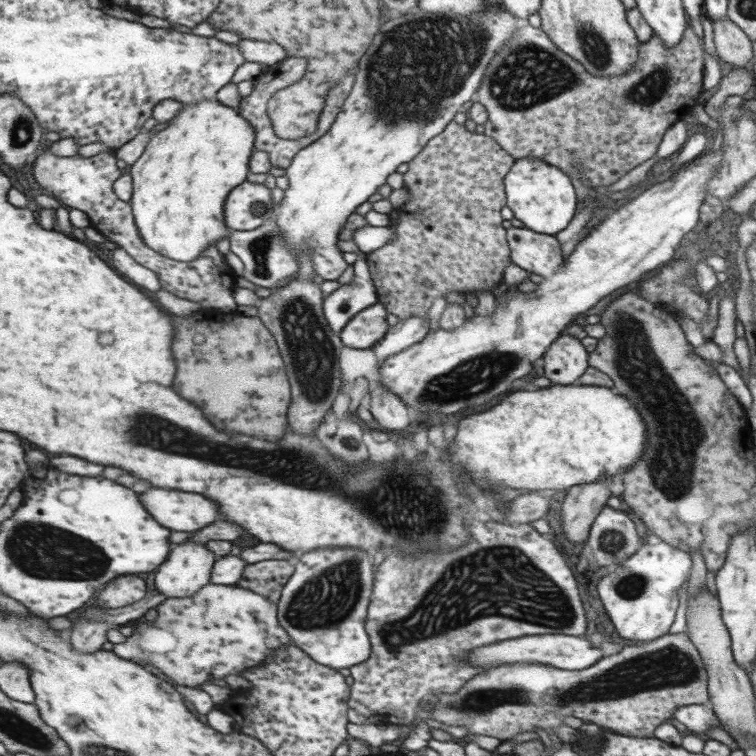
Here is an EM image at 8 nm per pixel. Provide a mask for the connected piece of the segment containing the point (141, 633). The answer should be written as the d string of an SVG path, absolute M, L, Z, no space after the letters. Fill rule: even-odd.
M211 583L195 596L168 598L156 610L159 620L152 625L144 620L134 622L135 632L125 642L114 644L112 650L121 658L146 668L147 664L161 666L163 674L181 686L200 687L215 678L223 680L229 674L261 666L267 656L274 656L279 649L294 644L294 638L279 623L278 603L238 585ZM207 646L209 650L199 650ZM225 650L229 652L223 654ZM229 656L235 660L229 660Z

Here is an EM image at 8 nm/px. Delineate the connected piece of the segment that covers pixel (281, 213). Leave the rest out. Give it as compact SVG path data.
M415 10L414 12L407 12L404 15L397 15L399 18L393 18L393 20L384 21L382 28L378 30L373 42L371 42L371 50L367 50L367 54L362 56L363 60L358 62L358 70L354 75L355 90L350 90L351 94L347 95L347 102L343 103L343 106L339 109L338 115L335 117L334 123L330 126L330 130L323 137L315 140L315 142L308 144L307 148L304 148L294 158L292 165L286 169L286 176L289 178L289 187L284 190L284 197L279 205L278 215L275 220L278 222L282 235L286 238L286 241L290 244L290 249L294 252L294 255L298 258L305 258L306 254L310 254L311 262L314 266L314 271L317 276L321 276L323 280L337 280L343 270L347 268L347 264L343 262L343 256L341 252L337 250L335 242L337 242L337 235L341 232L341 228L345 226L347 218L350 217L351 212L355 210L355 206L359 206L361 202L365 202L371 194L377 192L377 188L385 182L385 178L392 172L395 172L395 168L399 164L405 164L417 157L423 148L435 137L438 137L446 126L447 122L453 120L455 112L459 112L461 104L465 104L469 100L469 94L475 94L479 82L481 82L481 76L485 72L485 68L490 65L490 62L494 58L494 54L514 36L514 33L519 27L519 24L524 24L527 20L517 18L513 16L509 11L501 11L491 13L490 11L483 11L481 13L473 13L471 16L459 17L452 16L451 14L439 14L428 13L421 10Z

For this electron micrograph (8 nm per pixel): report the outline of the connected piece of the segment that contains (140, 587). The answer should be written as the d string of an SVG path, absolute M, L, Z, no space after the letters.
M119 576L107 584L107 588L101 592L95 606L106 609L117 609L130 606L142 601L149 593L147 582L135 576Z

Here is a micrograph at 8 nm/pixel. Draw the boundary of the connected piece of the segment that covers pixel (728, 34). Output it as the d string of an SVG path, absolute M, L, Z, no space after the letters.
M727 17L711 20L716 55L725 66L747 68L751 62L751 42L747 35Z

